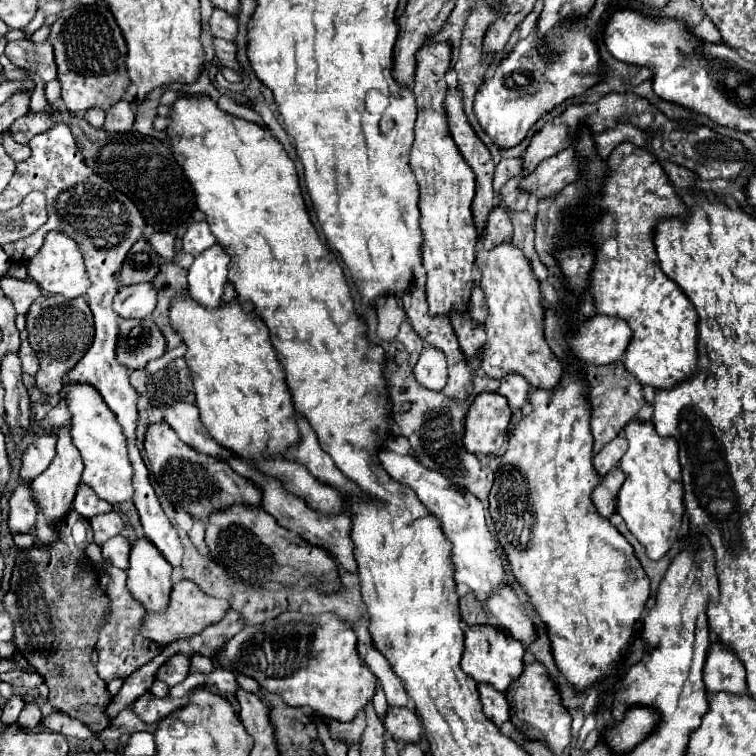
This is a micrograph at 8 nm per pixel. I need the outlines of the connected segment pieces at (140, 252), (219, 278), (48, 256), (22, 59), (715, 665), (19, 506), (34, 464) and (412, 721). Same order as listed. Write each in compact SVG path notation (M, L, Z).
M141 238L131 246L131 252L123 262L123 268L119 270L117 280L121 286L151 282L157 276L159 266L161 266L161 256L147 244L145 238Z
M213 244L207 252L195 256L189 268L189 294L193 300L215 308L223 296L223 286L227 282L229 252L227 248Z
M49 232L45 238L43 248L39 250L39 254L27 262L27 270L29 276L47 292L47 294L63 294L67 298L79 298L87 292L87 288L91 286L87 272L85 272L85 264L83 264L83 256L77 248L77 244L61 234L61 232Z
M31 40L7 42L5 56L29 72L35 72L45 84L57 78L57 67L53 62L53 48L49 42L33 44Z
M721 640L709 646L703 680L709 694L745 694L745 668L741 660L735 656L735 652L729 650Z
M19 484L13 496L9 498L9 530L11 534L27 534L33 532L37 522L37 504L31 496L31 488L27 484Z
M55 432L49 434L41 434L35 438L35 442L31 442L27 446L27 450L23 452L23 466L21 466L21 478L25 478L27 482L37 478L41 472L45 472L51 464L51 460L55 458Z
M403 706L403 708L391 708L387 710L387 718L385 718L385 730L387 734L399 742L399 744L417 744L423 738L423 726L421 720L417 718L417 714Z

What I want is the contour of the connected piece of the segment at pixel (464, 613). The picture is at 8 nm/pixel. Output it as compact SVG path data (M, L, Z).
M473 592L465 594L465 596L459 600L459 610L461 610L461 620L463 620L465 624L483 624L483 622L487 622L483 604L475 598Z

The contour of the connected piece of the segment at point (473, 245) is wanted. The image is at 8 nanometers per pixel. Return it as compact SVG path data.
M429 42L425 44L417 54L417 74L415 74L415 86L413 92L417 96L417 122L415 122L415 140L411 146L409 166L417 178L419 184L419 210L421 210L421 230L423 230L423 268L427 272L427 302L431 316L449 316L451 312L465 312L471 288L473 288L473 264L475 264L475 252L479 244L477 228L473 224L473 212L471 204L475 198L475 176L467 162L463 160L459 148L455 146L449 128L447 118L443 110L443 100L447 92L445 72L449 70L451 62L451 48L445 42Z

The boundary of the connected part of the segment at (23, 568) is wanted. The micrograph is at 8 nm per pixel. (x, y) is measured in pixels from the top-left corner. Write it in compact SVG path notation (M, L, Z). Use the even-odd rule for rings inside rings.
M71 510L65 520L59 524L61 538L53 542L49 548L33 548L33 550L21 550L21 554L15 560L13 576L11 576L11 590L3 598L5 612L13 618L15 624L15 644L19 652L29 660L29 664L45 678L45 684L49 688L47 702L59 710L65 712L77 720L83 720L95 734L111 726L111 718L107 714L107 706L113 702L111 692L107 690L107 684L99 680L99 674L95 672L95 666L91 664L89 656L95 648L99 628L103 626L103 618L107 618L109 612L109 598L99 590L97 576L87 574L81 580L73 580L73 574L77 570L77 560L85 556L85 548L93 542L93 532L89 520L79 516L75 510Z

